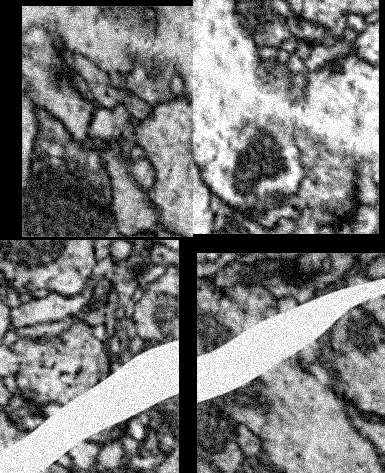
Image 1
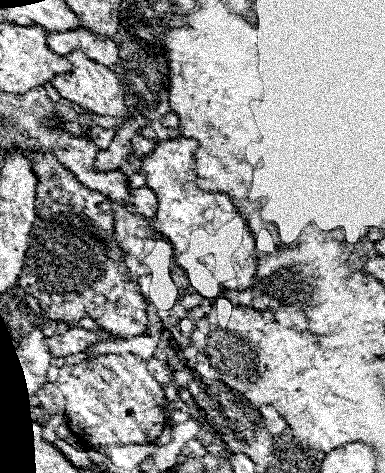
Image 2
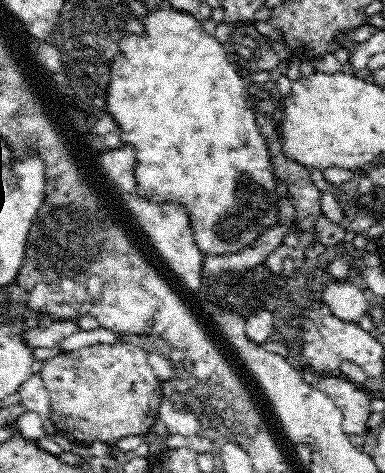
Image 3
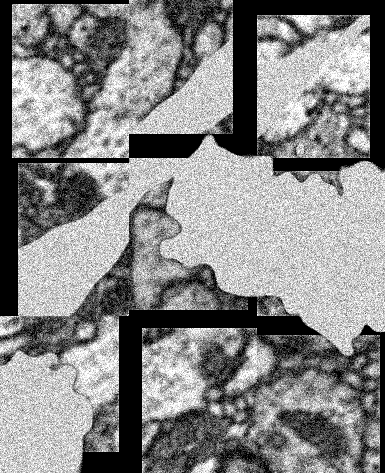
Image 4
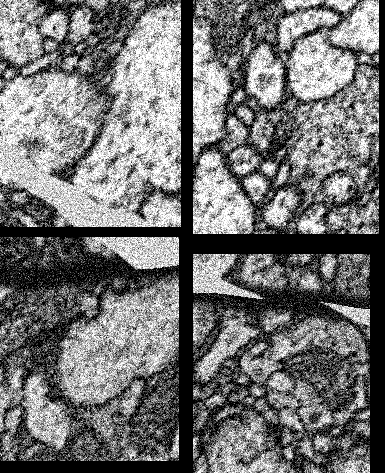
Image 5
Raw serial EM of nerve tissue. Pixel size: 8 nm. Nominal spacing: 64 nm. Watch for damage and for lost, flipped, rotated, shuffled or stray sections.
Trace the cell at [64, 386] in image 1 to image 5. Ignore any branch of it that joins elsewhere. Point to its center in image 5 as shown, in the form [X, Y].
[326, 357]

